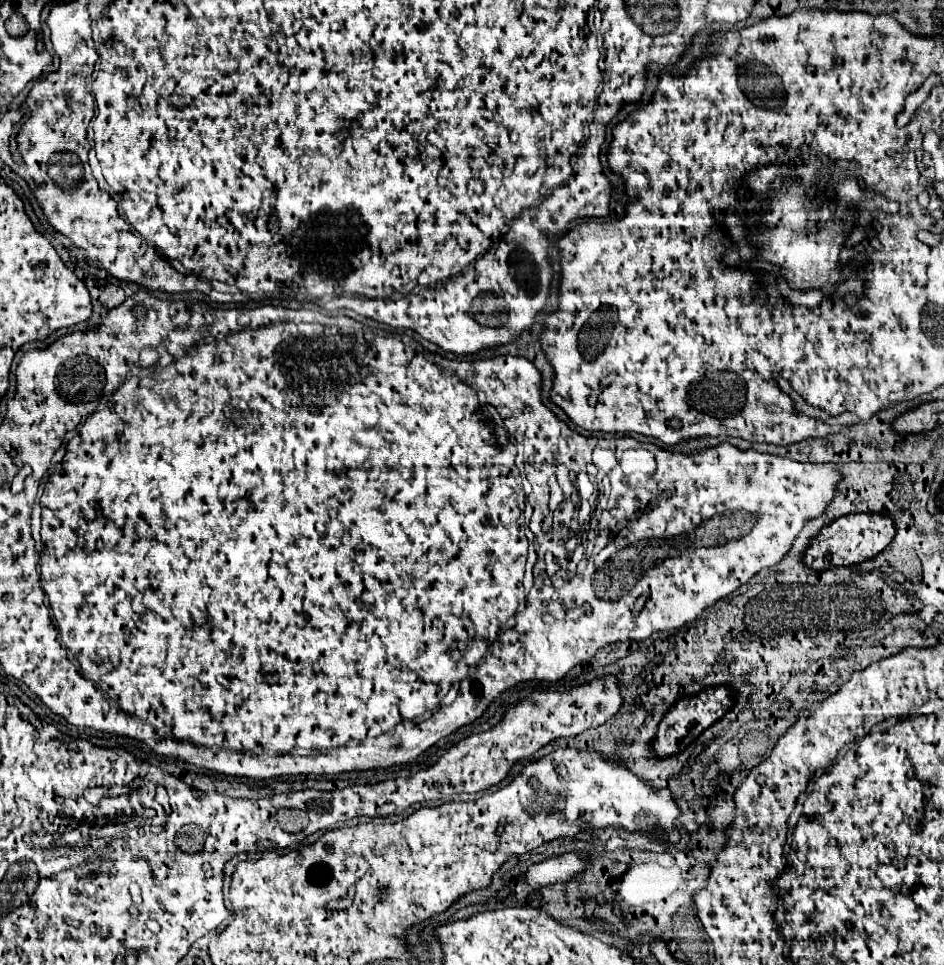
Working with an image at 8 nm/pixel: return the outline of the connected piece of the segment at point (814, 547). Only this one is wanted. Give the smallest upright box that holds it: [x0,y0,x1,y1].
[803,515,895,571]

